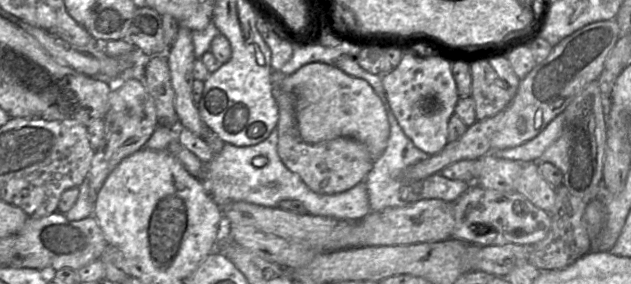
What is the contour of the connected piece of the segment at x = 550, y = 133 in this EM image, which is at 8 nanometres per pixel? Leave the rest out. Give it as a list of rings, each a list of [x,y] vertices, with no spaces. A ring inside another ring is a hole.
[[[564,114],[557,115],[544,130],[533,139],[513,148],[491,151],[496,157],[528,163],[538,161],[542,153],[552,145],[563,132]]]

